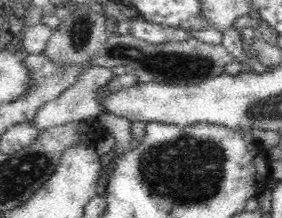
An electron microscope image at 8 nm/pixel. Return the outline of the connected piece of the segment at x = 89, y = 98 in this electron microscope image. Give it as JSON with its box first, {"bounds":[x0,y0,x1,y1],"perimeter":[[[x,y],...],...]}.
{"bounds":[32,66,115,131],"perimeter":[[[90,66],[54,100],[40,107],[32,118],[32,125],[38,131],[46,131],[68,122],[86,121],[103,113],[98,102],[97,90],[115,74],[105,66]]]}

